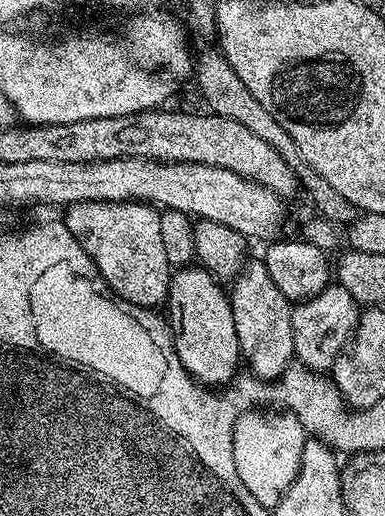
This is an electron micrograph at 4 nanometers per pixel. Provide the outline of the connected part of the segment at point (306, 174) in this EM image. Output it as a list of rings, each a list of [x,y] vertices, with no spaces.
[[[216,47],[205,48],[201,53],[199,51],[196,53],[191,80],[192,83],[197,83],[197,92],[205,99],[205,104],[209,107],[206,109],[212,115],[231,118],[231,122],[239,122],[239,126],[247,126],[247,130],[251,130],[251,134],[263,138],[263,142],[267,142],[267,146],[275,146],[279,156],[291,166],[303,192],[305,188],[306,194],[313,199],[312,211],[316,215],[322,216],[324,220],[330,220],[338,226],[348,226],[357,219],[359,209],[351,202],[347,202],[347,198],[343,198],[343,194],[339,194],[339,190],[335,190],[335,186],[331,186],[331,182],[327,182],[327,178],[323,178],[323,174],[315,174],[315,170],[311,170],[307,158],[303,158],[303,153],[299,151],[299,146],[295,146],[291,134],[287,134],[287,130],[283,130],[283,126],[279,126],[279,122],[275,122],[275,117],[267,114],[267,110],[263,110],[263,106],[259,106],[259,101],[253,97],[251,90],[247,90],[247,86],[243,86],[239,74],[235,74],[235,70],[227,62],[225,55]]]

